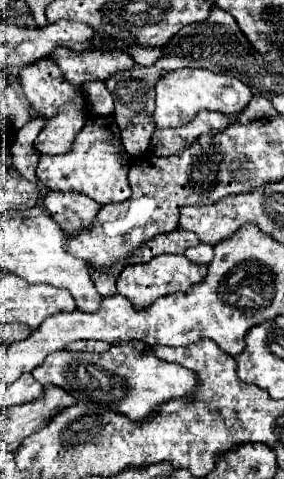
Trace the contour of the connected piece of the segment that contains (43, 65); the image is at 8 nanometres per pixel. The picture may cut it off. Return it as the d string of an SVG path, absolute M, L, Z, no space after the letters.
M40 59L34 65L24 67L18 73L18 79L20 79L24 95L26 95L28 103L32 105L32 109L36 111L36 115L44 115L48 119L48 123L42 127L40 135L34 141L36 151L44 153L44 155L68 153L72 149L76 133L84 127L84 123L88 119L88 105L86 105L86 97L84 97L82 89L68 83L64 79L64 73L52 59Z

